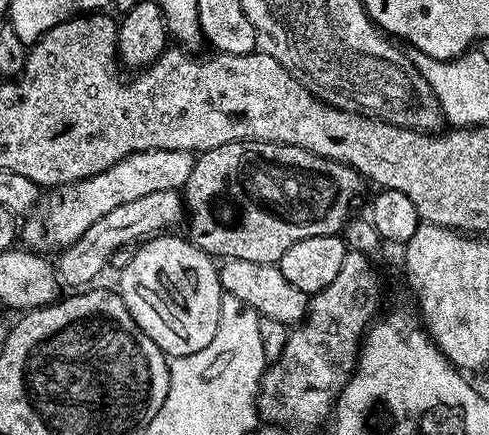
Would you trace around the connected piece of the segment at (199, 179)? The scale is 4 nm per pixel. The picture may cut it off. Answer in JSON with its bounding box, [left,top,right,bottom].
[182,141,362,265]

